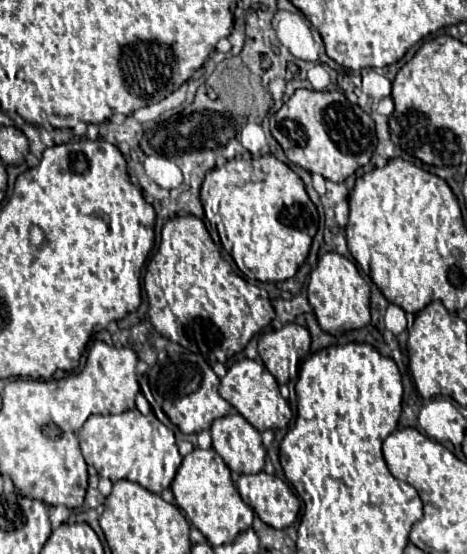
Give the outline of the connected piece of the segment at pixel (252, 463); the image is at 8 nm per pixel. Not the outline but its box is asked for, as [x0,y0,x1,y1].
[212,413,266,473]

